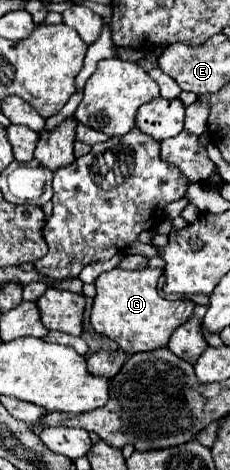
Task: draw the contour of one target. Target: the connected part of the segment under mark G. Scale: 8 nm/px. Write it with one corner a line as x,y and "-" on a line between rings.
113,268
103,272
95,280
97,296
91,308
91,326
109,338
115,338
125,352
147,352
167,346
169,336
179,324
185,324
193,312
191,300
165,300
157,289
159,276
163,271
158,268
123,270

